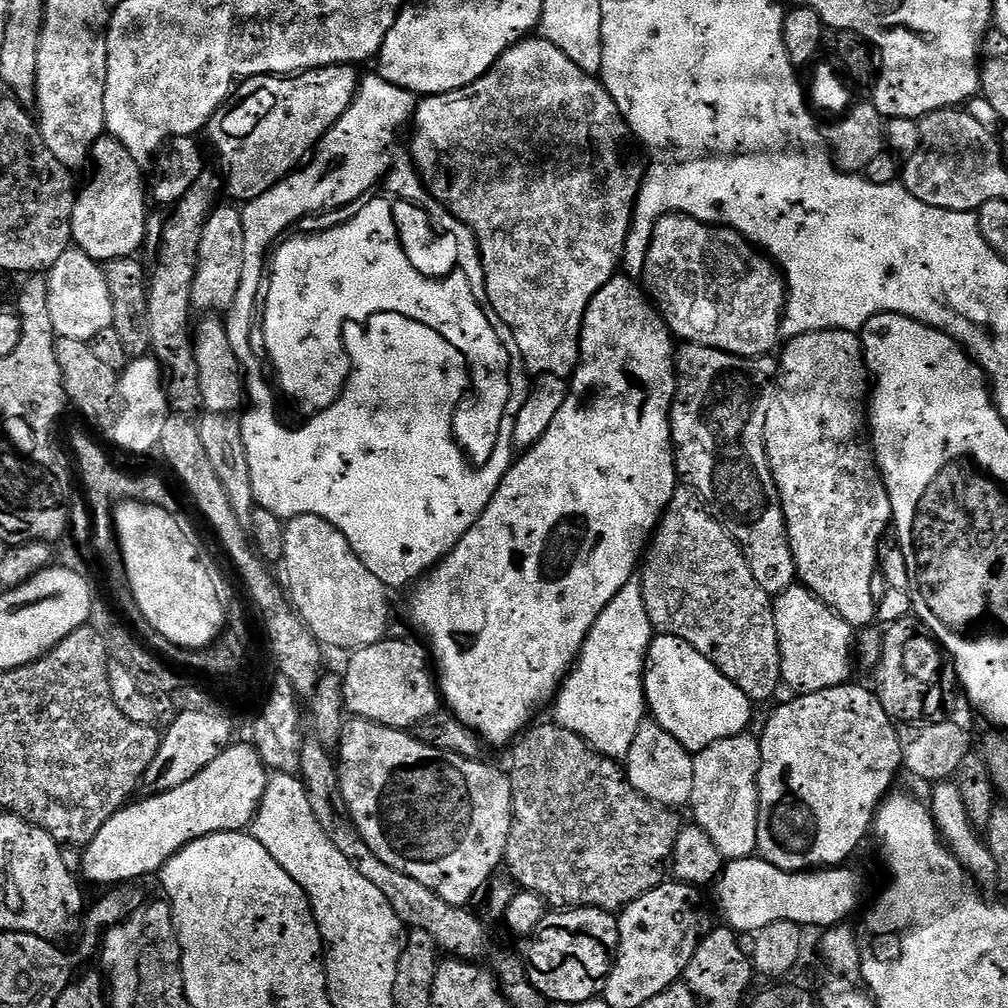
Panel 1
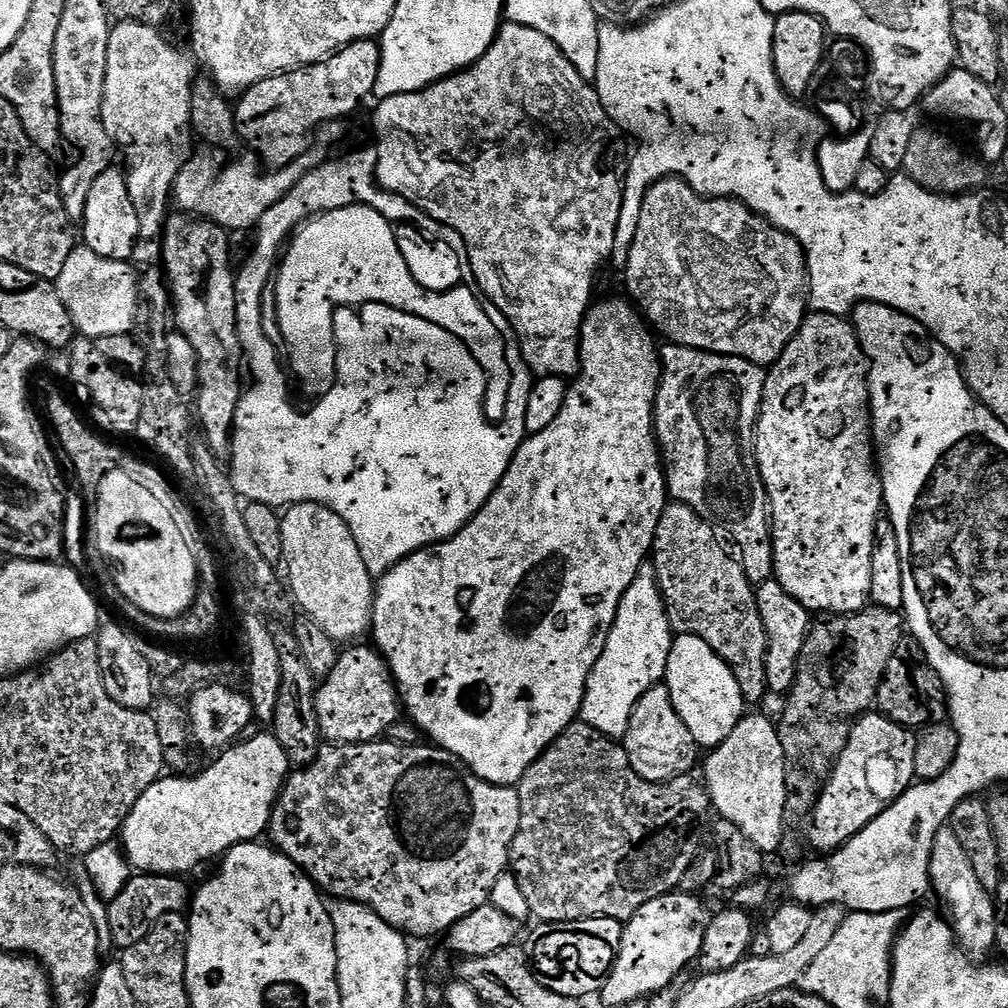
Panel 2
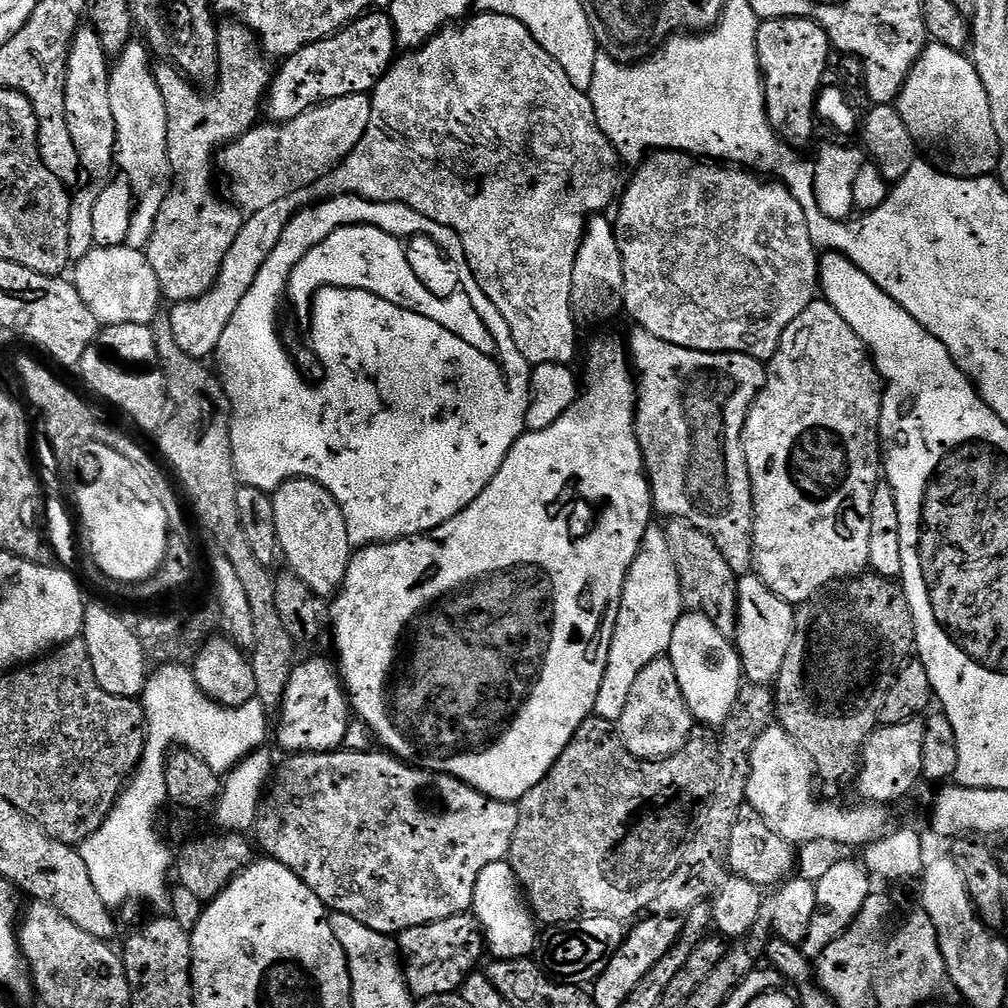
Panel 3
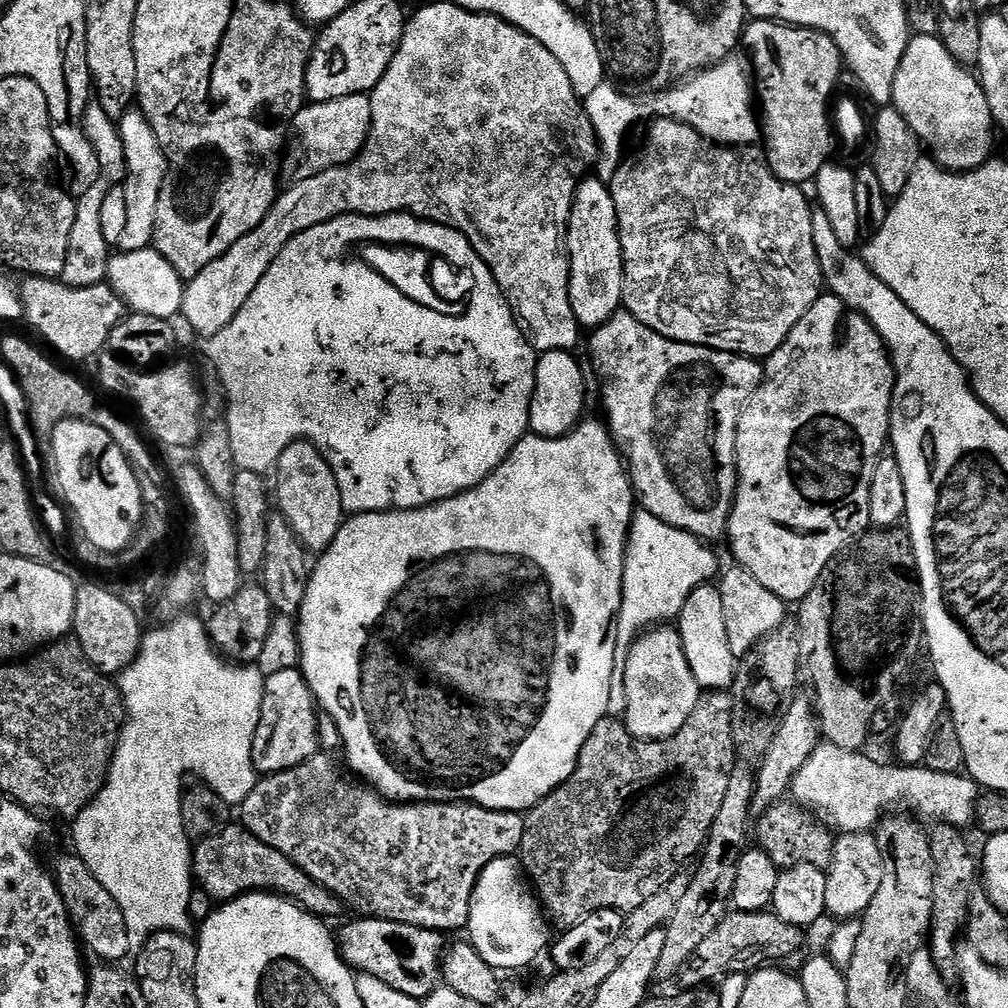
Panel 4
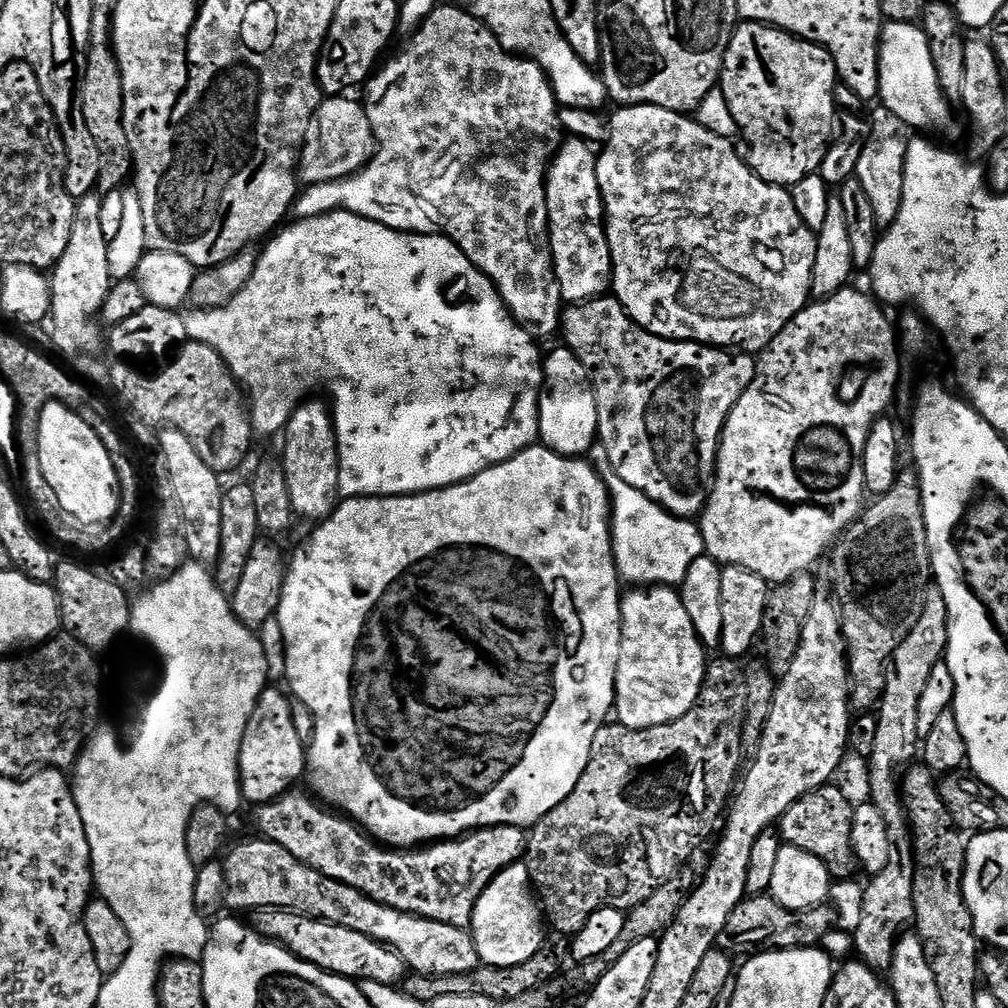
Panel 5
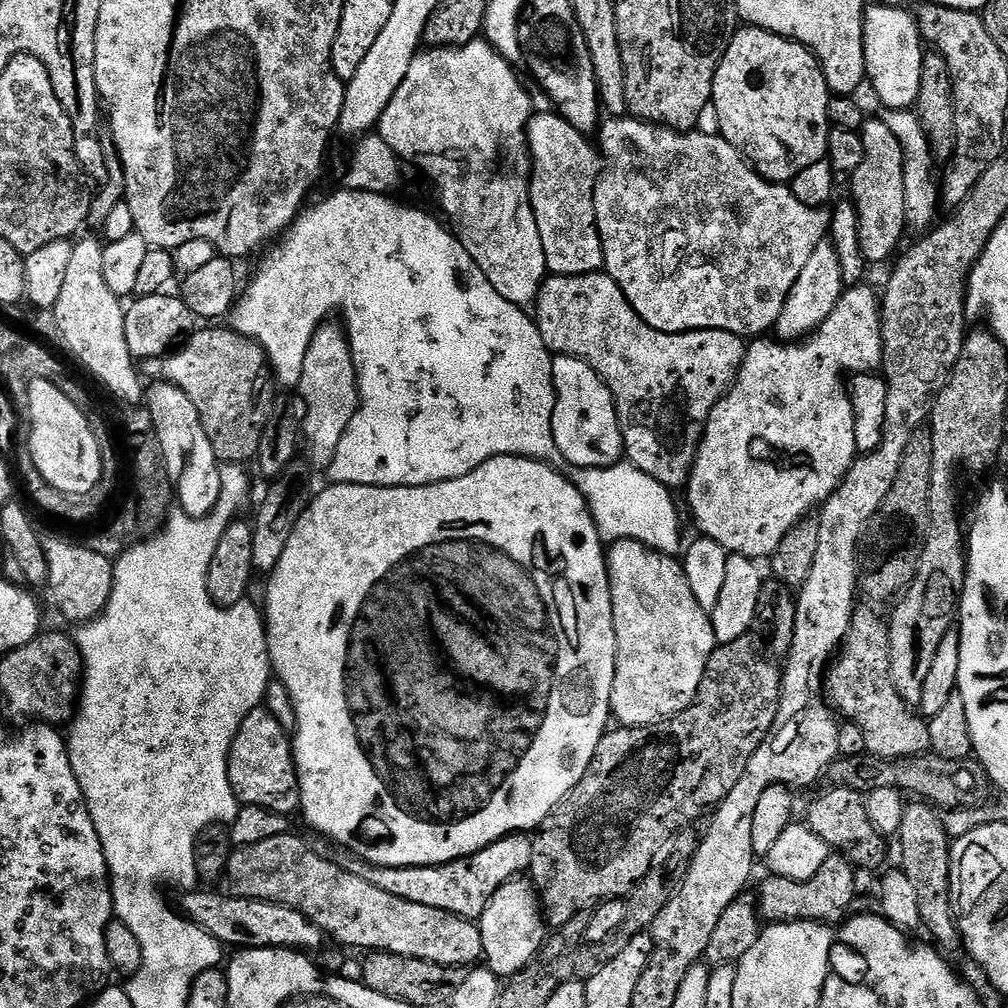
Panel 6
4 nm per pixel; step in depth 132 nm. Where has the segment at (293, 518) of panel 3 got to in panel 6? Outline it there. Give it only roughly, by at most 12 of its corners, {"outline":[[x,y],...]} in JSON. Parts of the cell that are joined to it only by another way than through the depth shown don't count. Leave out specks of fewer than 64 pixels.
{"outline":[[325,322],[302,358],[302,448],[334,462],[360,406],[348,333]]}

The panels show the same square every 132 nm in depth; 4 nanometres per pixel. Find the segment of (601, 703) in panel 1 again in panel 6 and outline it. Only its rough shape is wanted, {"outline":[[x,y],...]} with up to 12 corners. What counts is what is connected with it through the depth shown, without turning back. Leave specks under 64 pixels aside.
{"outline":[[621,462],[572,468],[605,545],[680,548],[673,489]]}

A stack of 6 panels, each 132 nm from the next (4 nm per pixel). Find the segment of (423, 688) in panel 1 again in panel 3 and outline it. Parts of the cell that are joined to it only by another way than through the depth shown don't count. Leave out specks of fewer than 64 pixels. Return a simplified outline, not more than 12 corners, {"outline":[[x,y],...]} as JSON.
{"outline":[[337,665],[293,667],[274,724],[288,754],[343,749],[354,713]]}

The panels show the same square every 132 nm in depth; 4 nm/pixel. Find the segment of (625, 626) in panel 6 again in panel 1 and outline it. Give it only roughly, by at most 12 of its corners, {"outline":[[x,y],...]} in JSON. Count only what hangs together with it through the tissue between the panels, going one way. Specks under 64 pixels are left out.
{"outline":[[645,719],[626,757],[630,786],[680,810],[694,790],[693,753]]}

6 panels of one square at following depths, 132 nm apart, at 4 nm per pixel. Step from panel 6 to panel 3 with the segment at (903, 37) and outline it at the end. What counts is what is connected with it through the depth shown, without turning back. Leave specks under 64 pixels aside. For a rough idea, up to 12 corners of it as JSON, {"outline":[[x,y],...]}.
{"outline":[[929,43],[894,106],[963,175],[997,171],[990,98],[964,52]]}

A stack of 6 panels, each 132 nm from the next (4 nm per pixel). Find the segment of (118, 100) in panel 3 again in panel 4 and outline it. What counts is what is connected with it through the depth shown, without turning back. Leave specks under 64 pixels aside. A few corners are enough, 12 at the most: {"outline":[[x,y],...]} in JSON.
{"outline":[[143,112],[118,122],[126,231],[120,252],[152,244],[166,165]]}

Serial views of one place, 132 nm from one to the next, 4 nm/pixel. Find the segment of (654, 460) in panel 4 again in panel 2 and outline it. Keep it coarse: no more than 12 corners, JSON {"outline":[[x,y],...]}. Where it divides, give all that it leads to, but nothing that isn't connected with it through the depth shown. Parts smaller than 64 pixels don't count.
{"outline":[[668,342],[654,431],[669,497],[773,579],[756,423],[768,372]]}

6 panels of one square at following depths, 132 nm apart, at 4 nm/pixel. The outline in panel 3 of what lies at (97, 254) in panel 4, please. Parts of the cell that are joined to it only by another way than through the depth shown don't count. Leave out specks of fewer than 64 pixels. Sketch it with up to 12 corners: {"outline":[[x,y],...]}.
{"outline":[[81,26],[68,59],[66,126],[96,177],[72,196],[72,262],[96,247],[94,202],[116,159],[110,57]]}

